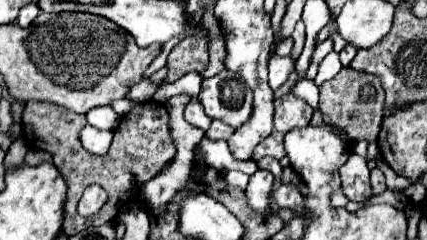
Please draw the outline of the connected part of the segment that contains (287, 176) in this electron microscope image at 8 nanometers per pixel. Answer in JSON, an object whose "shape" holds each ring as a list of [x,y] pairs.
{"shape":[[[283,167],[283,173],[281,173],[281,183],[283,183],[283,185],[293,183],[293,185],[297,185],[297,189],[303,189],[303,187],[305,187],[303,179],[301,179],[295,171],[291,171],[291,167]]]}

